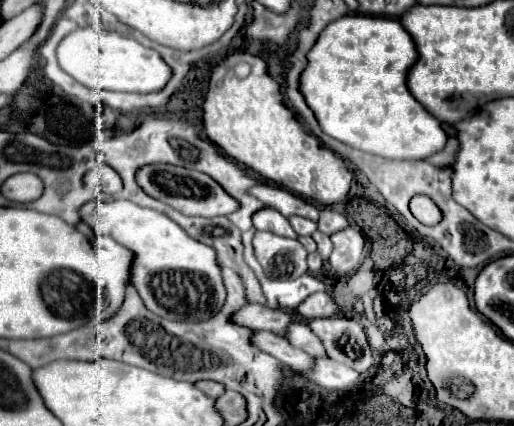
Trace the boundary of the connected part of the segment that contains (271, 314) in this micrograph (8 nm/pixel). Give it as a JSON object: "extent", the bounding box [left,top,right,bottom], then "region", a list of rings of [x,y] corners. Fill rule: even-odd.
{"extent":[232,304,292,336],"region":[[[246,304],[232,314],[232,322],[250,330],[270,330],[278,336],[284,336],[288,324],[292,322],[292,316],[282,310],[266,308],[262,304]]]}

